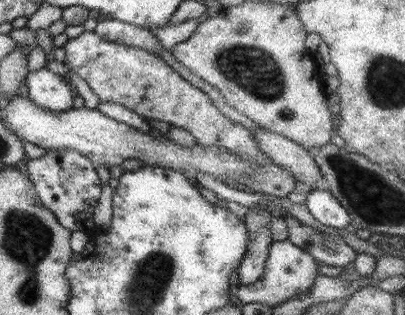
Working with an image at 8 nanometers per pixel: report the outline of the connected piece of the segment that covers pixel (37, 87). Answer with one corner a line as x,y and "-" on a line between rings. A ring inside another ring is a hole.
48,65
27,73
24,82
27,97
36,107
53,112
73,108
75,90

